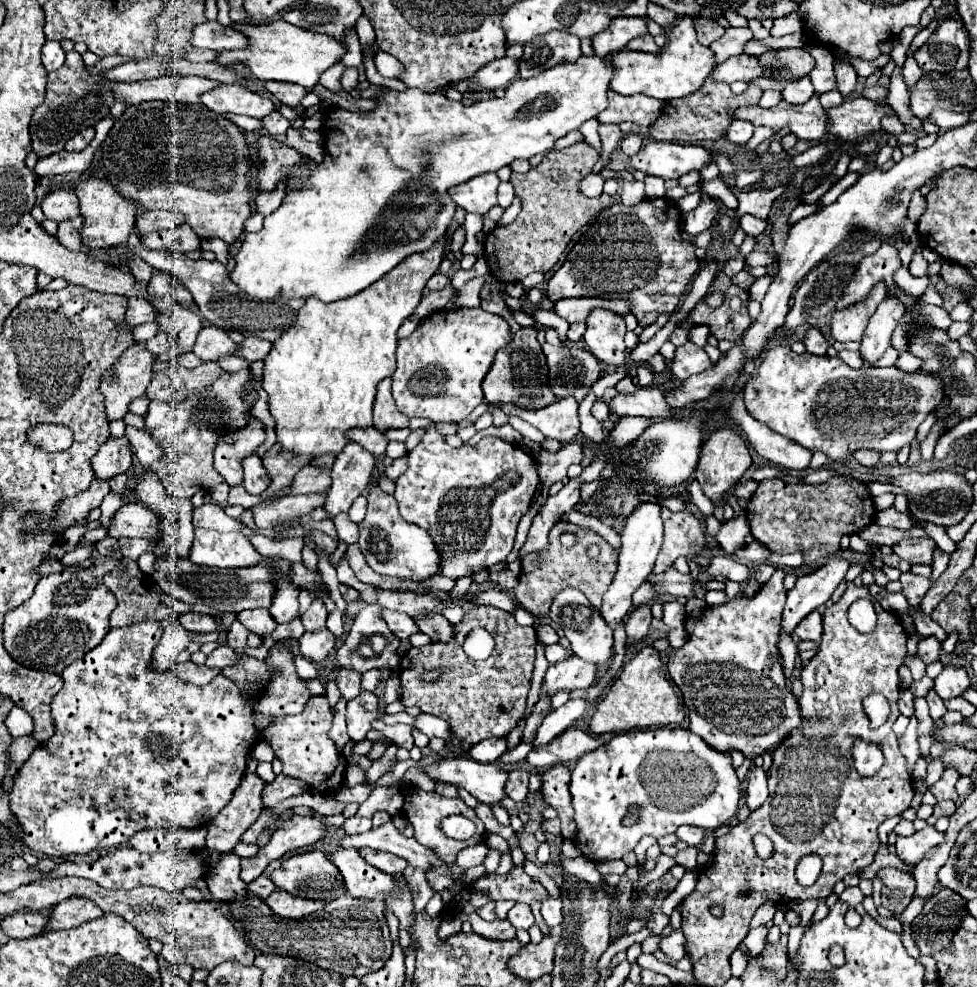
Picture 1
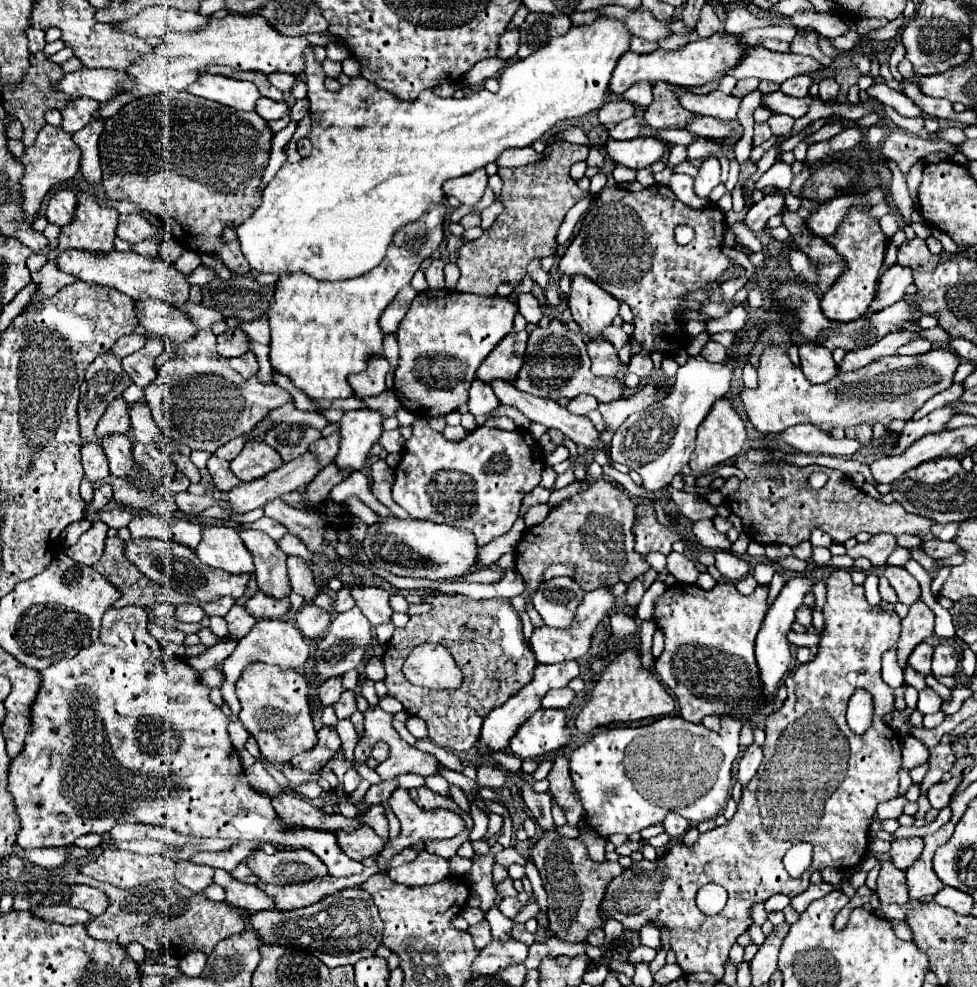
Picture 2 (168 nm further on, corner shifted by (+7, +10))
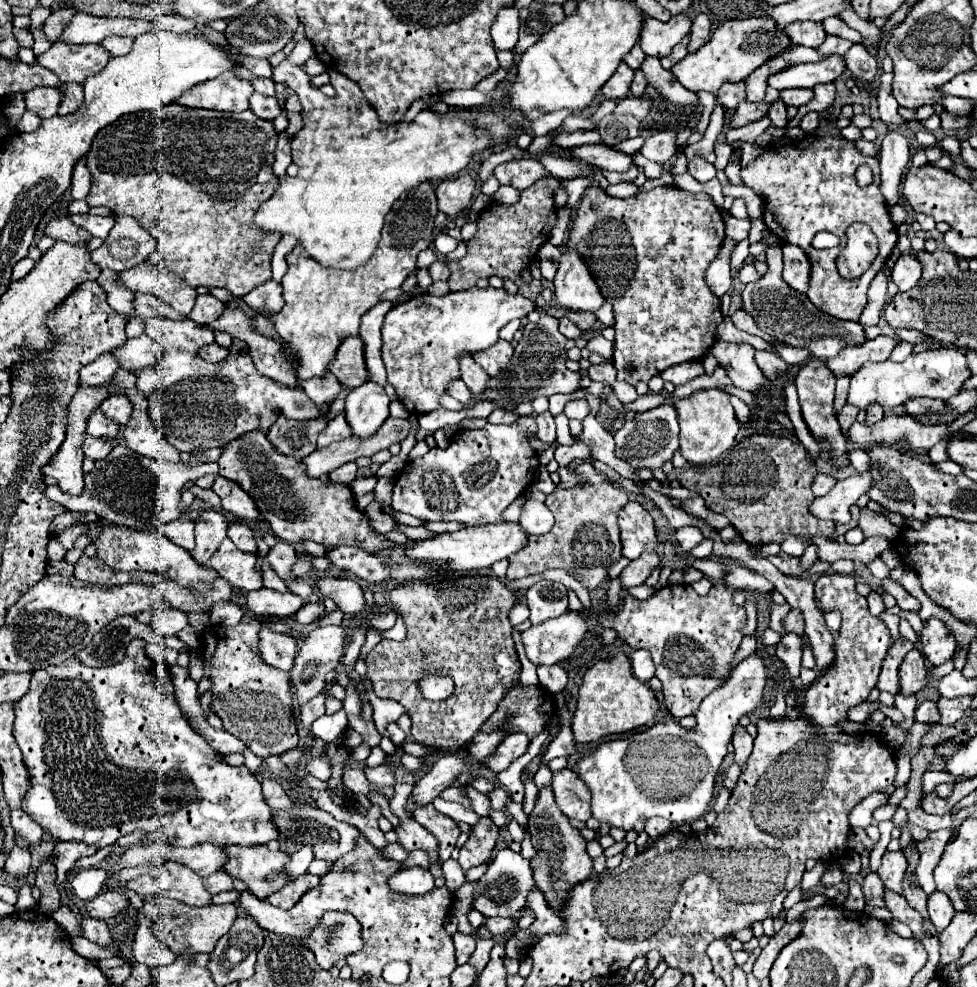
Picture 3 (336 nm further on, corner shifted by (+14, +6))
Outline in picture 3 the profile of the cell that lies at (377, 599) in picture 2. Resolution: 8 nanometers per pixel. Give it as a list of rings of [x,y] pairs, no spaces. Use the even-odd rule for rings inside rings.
[[[320,578],[318,590],[322,596],[328,596],[336,602],[336,606],[350,616],[364,612],[364,590],[358,582],[348,578]]]

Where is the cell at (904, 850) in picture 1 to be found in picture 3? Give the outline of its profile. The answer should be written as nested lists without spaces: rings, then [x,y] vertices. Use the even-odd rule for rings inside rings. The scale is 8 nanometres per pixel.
[[[902,850],[886,852],[882,858],[882,866],[878,868],[878,874],[884,882],[884,886],[892,892],[902,892],[902,876],[906,872],[906,858]]]

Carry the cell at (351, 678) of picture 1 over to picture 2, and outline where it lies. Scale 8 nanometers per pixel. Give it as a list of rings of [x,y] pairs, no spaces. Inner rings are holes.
[[[335,676],[335,678],[329,678],[325,684],[319,686],[319,700],[323,706],[333,706],[339,696],[343,692],[343,686],[341,686],[341,676]]]

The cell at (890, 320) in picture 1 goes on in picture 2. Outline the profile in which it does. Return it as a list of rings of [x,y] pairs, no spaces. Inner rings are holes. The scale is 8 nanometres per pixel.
[[[895,264],[891,266],[883,278],[881,278],[881,288],[879,288],[879,294],[875,296],[875,300],[871,302],[869,310],[867,310],[867,316],[877,312],[877,310],[883,310],[895,302],[899,302],[903,296],[905,296],[905,288],[913,282],[913,272],[911,268],[907,266],[901,266],[901,264]]]

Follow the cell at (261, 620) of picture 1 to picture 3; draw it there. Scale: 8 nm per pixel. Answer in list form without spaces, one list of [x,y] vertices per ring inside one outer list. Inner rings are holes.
[[[260,588],[246,594],[246,606],[258,618],[288,618],[298,612],[302,598],[292,592],[280,594],[276,590]]]

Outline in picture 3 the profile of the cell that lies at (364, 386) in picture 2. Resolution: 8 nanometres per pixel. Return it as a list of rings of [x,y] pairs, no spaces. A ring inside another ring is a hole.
[[[360,336],[344,340],[344,344],[340,344],[336,354],[338,356],[330,364],[330,372],[338,378],[340,384],[344,384],[348,390],[354,390],[356,386],[370,380],[370,374],[364,362],[364,344]]]

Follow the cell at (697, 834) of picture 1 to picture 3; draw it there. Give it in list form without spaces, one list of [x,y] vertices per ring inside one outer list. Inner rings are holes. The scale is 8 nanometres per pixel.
[[[650,818],[646,822],[646,832],[652,840],[658,840],[662,838],[664,834],[668,834],[672,830],[672,822],[670,820],[664,820],[664,818]]]

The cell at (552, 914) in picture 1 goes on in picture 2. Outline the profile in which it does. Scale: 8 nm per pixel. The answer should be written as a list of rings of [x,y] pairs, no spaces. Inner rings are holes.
[[[527,904],[527,906],[523,906],[523,910],[521,910],[517,916],[513,916],[511,920],[513,920],[515,924],[525,924],[529,918],[535,918],[537,912],[539,912],[537,904]]]

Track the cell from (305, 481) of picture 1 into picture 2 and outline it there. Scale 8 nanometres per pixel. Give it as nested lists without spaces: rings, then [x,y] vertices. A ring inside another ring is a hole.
[[[339,430],[333,432],[331,436],[321,438],[321,440],[317,440],[315,444],[311,444],[311,450],[309,450],[309,452],[317,454],[317,458],[319,458],[319,462],[321,462],[323,466],[331,464],[331,460],[335,458],[335,452],[339,452]]]

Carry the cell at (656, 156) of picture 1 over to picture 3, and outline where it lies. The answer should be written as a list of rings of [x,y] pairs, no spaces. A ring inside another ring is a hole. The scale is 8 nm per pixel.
[[[584,144],[574,148],[574,156],[586,164],[604,168],[604,170],[614,170],[614,172],[626,172],[634,166],[632,154],[614,150],[612,146],[606,144]]]

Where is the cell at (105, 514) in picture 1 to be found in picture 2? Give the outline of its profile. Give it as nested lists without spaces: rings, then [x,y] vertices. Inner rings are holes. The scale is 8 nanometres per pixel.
[[[95,522],[91,526],[91,530],[87,530],[79,540],[77,544],[71,548],[73,554],[71,558],[81,562],[81,564],[87,564],[87,566],[93,566],[99,558],[101,558],[101,552],[103,552],[103,544],[105,544],[105,536],[107,536],[107,526],[105,522]]]

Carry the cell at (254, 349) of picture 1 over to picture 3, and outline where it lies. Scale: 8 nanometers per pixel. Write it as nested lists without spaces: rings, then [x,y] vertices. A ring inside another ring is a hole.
[[[214,342],[214,344],[210,344],[210,346],[206,346],[204,350],[200,350],[200,356],[202,356],[202,358],[206,358],[208,362],[220,362],[220,360],[224,360],[228,354],[230,354],[230,352],[228,352],[228,348],[218,346],[216,342]]]

